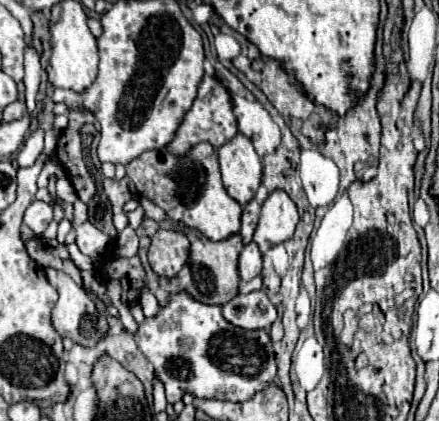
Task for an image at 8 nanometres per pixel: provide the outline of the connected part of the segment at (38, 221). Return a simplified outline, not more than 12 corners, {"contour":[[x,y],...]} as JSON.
{"contour":[[34,201],[24,213],[36,235],[52,221],[52,205]]}

